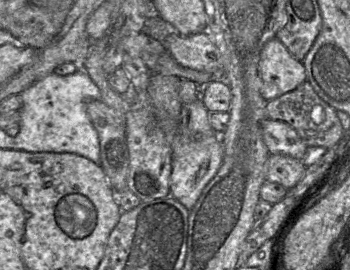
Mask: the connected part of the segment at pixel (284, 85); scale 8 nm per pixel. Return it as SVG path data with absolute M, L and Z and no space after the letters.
M277 38L269 40L261 50L258 71L261 78L261 96L270 101L297 88L306 81L303 62L295 59Z

